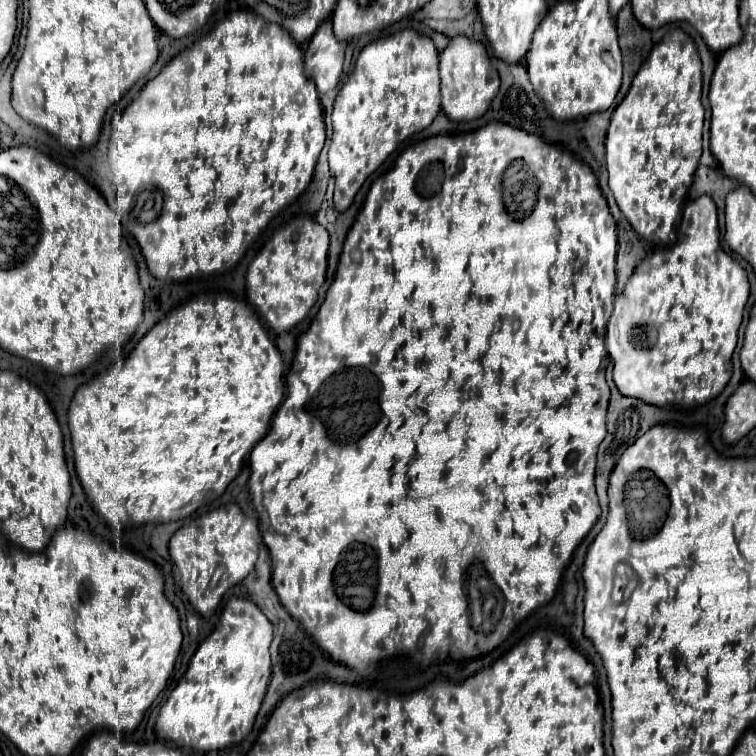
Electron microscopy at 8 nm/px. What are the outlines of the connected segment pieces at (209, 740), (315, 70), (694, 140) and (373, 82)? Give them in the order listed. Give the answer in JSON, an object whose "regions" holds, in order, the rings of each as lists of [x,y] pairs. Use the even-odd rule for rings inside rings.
{"regions":[[[[232,596],[220,614],[220,622],[216,630],[200,644],[200,648],[196,650],[196,654],[188,664],[186,674],[172,690],[168,702],[160,708],[160,714],[156,720],[158,738],[170,740],[180,748],[190,748],[196,752],[222,750],[230,744],[242,742],[252,730],[254,718],[260,710],[262,698],[270,682],[270,672],[272,672],[270,652],[268,652],[270,640],[272,640],[272,628],[266,616],[262,616],[262,610],[246,598]]],[[[324,22],[310,44],[306,44],[304,72],[306,78],[316,84],[318,94],[326,94],[338,84],[344,64],[344,48],[346,44],[338,44],[330,22]]],[[[670,32],[650,52],[650,60],[640,68],[638,76],[626,98],[614,110],[608,138],[606,138],[606,164],[610,174],[610,190],[632,228],[648,242],[656,246],[670,246],[676,242],[678,224],[688,190],[694,180],[694,172],[702,154],[702,128],[704,128],[704,106],[702,106],[702,64],[694,46],[694,40],[682,32]]],[[[402,30],[370,42],[358,56],[354,72],[340,88],[332,112],[330,174],[336,180],[334,206],[344,212],[354,202],[364,180],[376,172],[394,148],[408,136],[426,130],[440,112],[438,50],[428,36]]]]}

